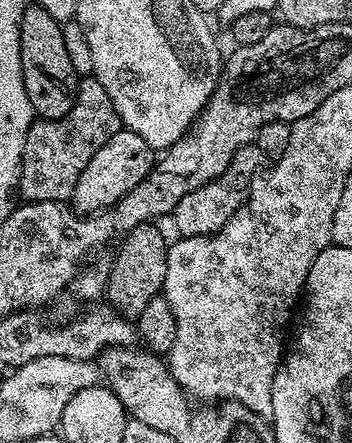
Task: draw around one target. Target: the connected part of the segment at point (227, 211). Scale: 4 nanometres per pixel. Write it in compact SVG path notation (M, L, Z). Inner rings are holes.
M254 144L238 148L222 176L210 180L208 184L202 184L202 188L190 192L190 196L182 196L182 200L178 200L175 210L171 213L171 217L176 221L177 232L185 238L216 234L228 223L230 216L234 216L234 212L238 212L238 208L243 206L252 181L265 166L264 153Z

